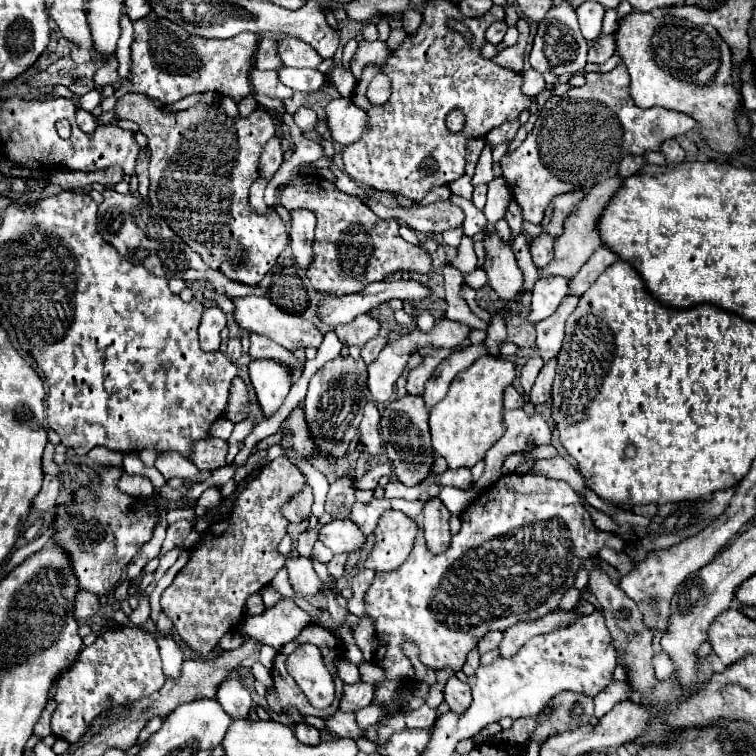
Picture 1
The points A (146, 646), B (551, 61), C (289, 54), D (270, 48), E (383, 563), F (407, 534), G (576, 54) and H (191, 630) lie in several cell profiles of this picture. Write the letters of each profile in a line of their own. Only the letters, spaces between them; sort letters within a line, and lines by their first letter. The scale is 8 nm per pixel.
A
B G
C
D
E F
H

